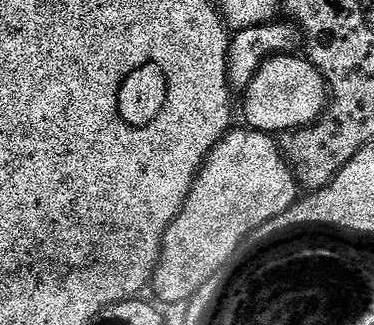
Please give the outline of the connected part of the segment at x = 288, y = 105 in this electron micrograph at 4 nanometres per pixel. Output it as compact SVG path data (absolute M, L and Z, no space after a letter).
M277 53L253 75L253 83L242 94L246 128L278 135L313 125L329 109L327 80L303 55Z

